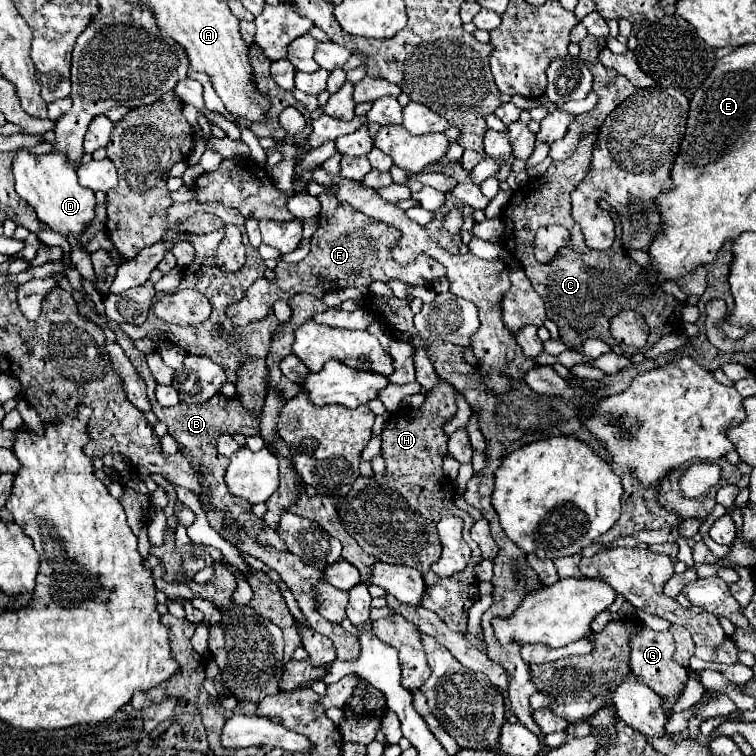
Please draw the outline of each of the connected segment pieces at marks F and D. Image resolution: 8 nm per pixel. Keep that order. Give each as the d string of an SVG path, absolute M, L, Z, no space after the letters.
M319 194L319 202L321 202L321 214L319 214L319 226L317 226L317 232L313 234L311 238L311 252L307 254L307 258L303 258L301 262L297 264L283 264L283 262L277 262L277 266L273 268L275 272L275 280L269 282L267 278L259 278L251 284L251 288L245 292L245 298L239 300L237 304L231 304L227 308L227 316L229 320L235 324L235 326L245 326L245 324L251 324L251 322L257 322L257 320L263 320L269 310L273 308L273 302L275 300L289 300L293 294L297 292L309 292L317 298L323 298L325 292L329 290L335 290L335 288L347 288L347 286L369 286L371 282L375 280L401 280L401 282L407 282L407 284L419 284L419 286L432 287L434 282L439 278L446 275L446 270L437 264L433 258L429 256L419 256L413 264L409 266L399 266L397 262L393 262L393 258L389 256L389 244L393 244L395 240L399 240L401 232L389 224L383 224L383 222L377 222L369 216L365 216L363 212L357 212L355 208L351 208L349 204L337 200L333 194Z
M19 150L13 160L15 190L17 194L35 210L37 218L61 236L81 238L87 226L95 220L95 194L89 188L83 188L77 180L77 170L67 164L67 158L61 152L33 156L25 150Z

